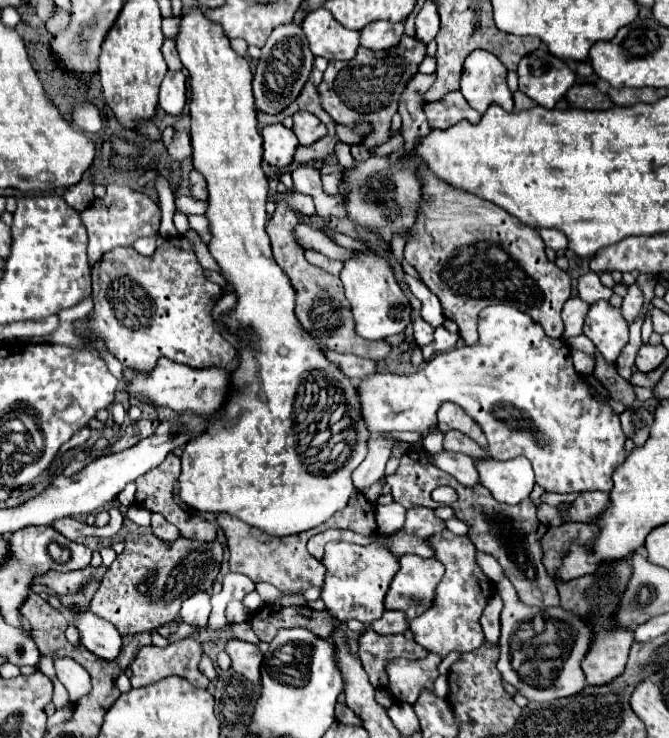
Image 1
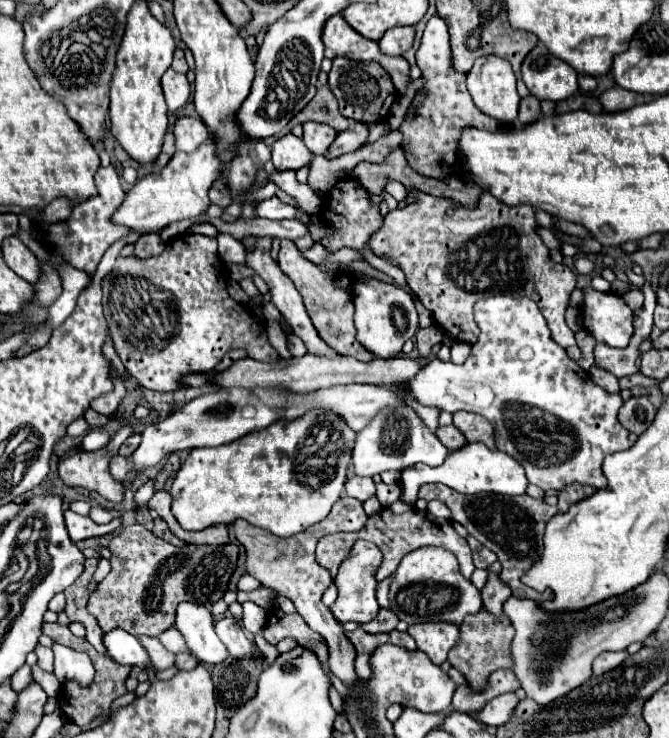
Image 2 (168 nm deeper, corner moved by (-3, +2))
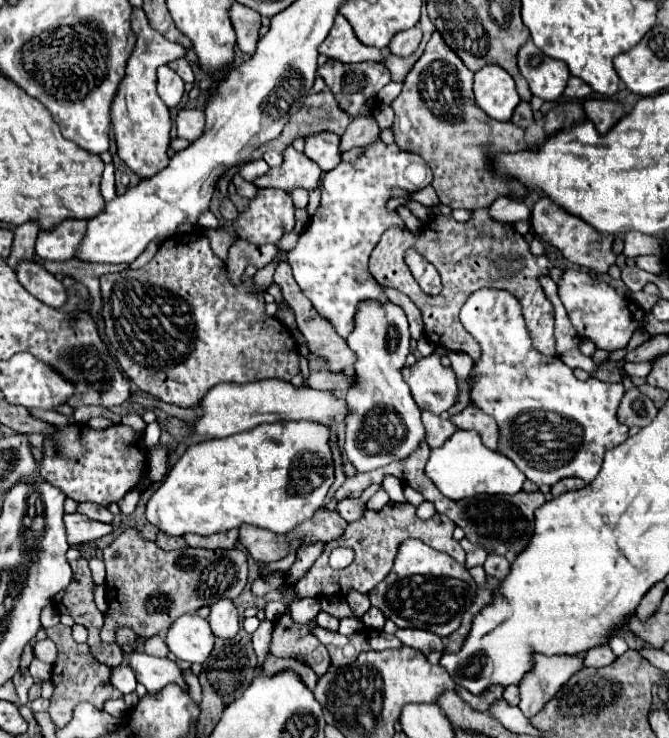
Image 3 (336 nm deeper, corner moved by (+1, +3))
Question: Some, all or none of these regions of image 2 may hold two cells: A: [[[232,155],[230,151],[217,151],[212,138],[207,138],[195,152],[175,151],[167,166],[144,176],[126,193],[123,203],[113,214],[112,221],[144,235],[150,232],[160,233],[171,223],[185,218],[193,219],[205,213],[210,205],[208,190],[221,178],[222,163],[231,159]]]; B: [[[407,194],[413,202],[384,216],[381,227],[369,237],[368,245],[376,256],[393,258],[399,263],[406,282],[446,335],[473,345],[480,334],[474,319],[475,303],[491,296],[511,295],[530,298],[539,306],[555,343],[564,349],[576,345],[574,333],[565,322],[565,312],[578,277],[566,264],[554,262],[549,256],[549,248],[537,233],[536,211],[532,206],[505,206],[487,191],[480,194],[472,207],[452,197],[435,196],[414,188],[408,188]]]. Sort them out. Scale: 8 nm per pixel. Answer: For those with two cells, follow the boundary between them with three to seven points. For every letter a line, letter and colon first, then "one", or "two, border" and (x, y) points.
A: one
B: one

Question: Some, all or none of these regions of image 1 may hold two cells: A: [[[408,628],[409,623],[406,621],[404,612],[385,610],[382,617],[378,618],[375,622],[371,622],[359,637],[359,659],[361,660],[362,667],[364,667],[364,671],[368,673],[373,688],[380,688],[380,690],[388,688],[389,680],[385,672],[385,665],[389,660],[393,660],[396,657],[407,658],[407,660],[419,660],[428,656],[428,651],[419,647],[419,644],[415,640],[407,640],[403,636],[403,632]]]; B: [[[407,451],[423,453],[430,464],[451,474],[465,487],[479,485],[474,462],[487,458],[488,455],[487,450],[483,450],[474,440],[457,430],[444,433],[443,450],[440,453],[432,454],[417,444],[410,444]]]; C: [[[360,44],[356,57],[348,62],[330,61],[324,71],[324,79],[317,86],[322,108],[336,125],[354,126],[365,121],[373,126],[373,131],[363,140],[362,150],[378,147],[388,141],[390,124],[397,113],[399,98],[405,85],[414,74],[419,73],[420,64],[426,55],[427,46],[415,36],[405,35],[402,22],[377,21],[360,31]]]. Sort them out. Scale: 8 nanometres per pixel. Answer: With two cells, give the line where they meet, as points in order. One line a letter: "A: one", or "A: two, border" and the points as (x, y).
A: two, border (368, 625), (382, 635), (402, 634)
B: two, border (443, 449), (464, 453), (475, 460)
C: two, border (404, 34), (401, 40), (391, 48), (374, 50), (361, 47)

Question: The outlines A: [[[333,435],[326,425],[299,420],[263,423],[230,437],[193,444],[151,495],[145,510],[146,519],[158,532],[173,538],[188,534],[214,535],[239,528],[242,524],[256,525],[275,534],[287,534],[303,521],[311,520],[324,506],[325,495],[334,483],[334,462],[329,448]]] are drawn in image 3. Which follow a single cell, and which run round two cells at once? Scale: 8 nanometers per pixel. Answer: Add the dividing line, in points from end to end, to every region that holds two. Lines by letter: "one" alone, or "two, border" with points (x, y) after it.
A: one

